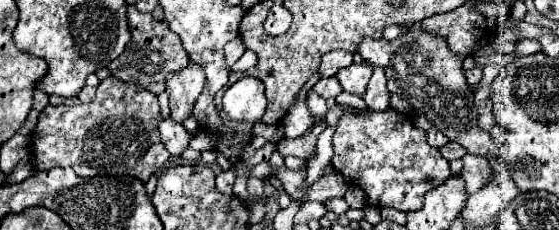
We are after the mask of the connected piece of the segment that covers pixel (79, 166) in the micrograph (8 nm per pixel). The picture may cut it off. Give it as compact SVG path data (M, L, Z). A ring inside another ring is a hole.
M108 77L98 85L96 99L90 103L74 105L74 107L52 107L46 105L38 115L36 131L32 133L32 153L36 157L36 165L40 171L48 171L52 167L72 167L80 177L94 177L94 175L128 175L138 177L140 181L148 181L152 173L162 169L170 153L162 147L158 139L158 123L162 121L160 107L156 95L148 89L142 89L134 83L120 81L116 77Z

